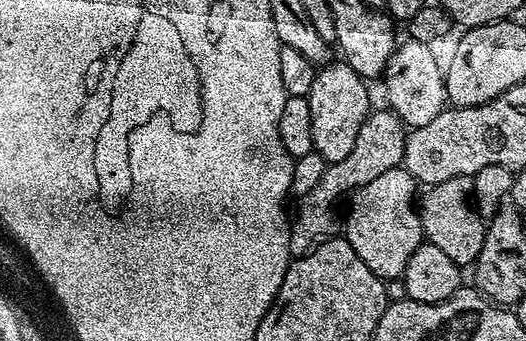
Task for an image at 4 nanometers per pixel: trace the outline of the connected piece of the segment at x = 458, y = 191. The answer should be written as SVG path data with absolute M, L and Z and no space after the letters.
M453 176L441 184L426 187L422 191L417 209L426 241L441 248L441 252L445 252L445 256L449 256L449 260L453 260L461 268L474 264L481 252L481 244L485 244L487 227L473 205L471 178Z

